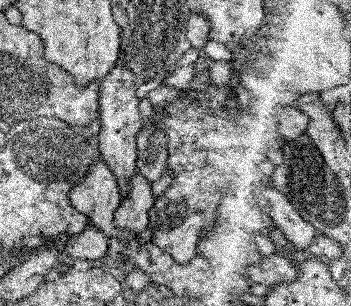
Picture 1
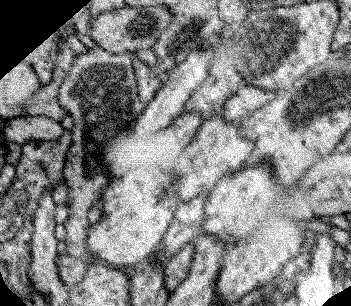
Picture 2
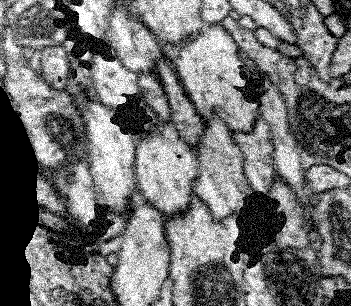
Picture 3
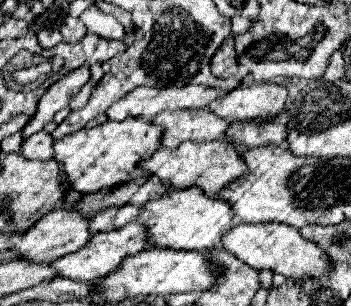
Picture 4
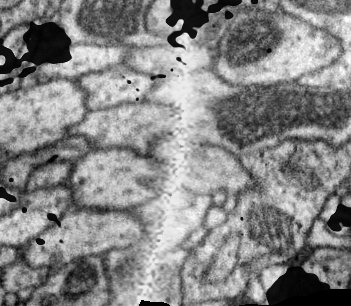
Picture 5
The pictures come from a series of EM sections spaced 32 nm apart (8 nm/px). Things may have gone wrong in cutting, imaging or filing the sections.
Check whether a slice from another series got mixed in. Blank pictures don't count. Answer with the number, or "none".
1

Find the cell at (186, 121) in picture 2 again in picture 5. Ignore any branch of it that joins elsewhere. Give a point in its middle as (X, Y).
(105, 90)

